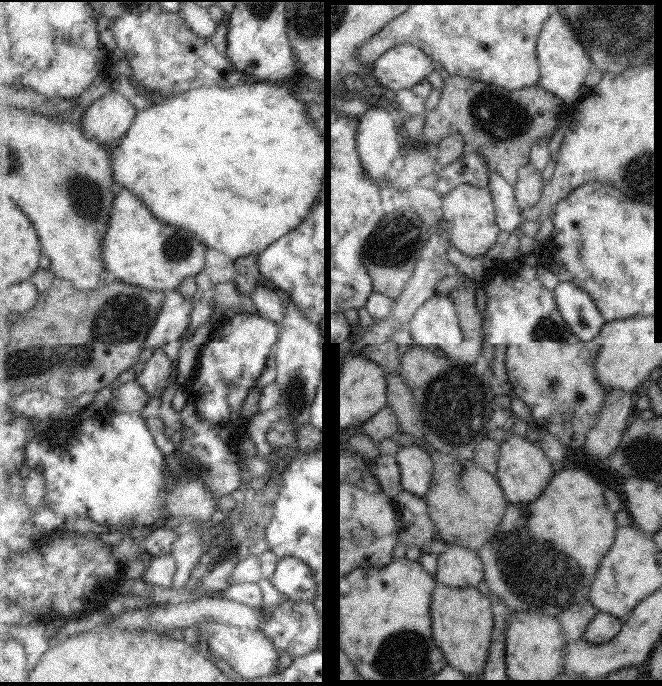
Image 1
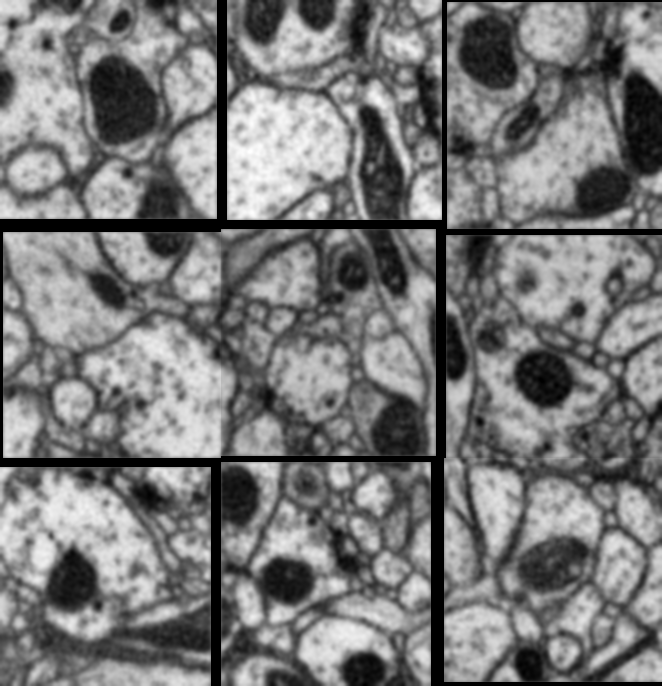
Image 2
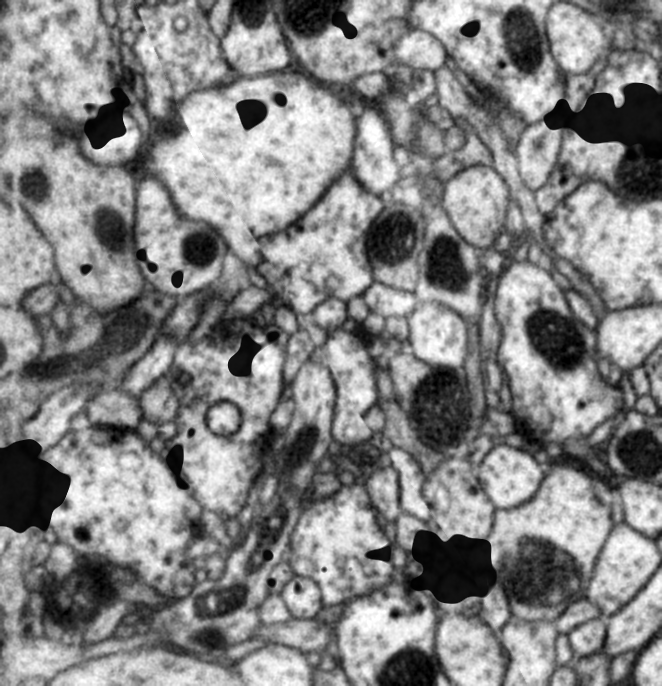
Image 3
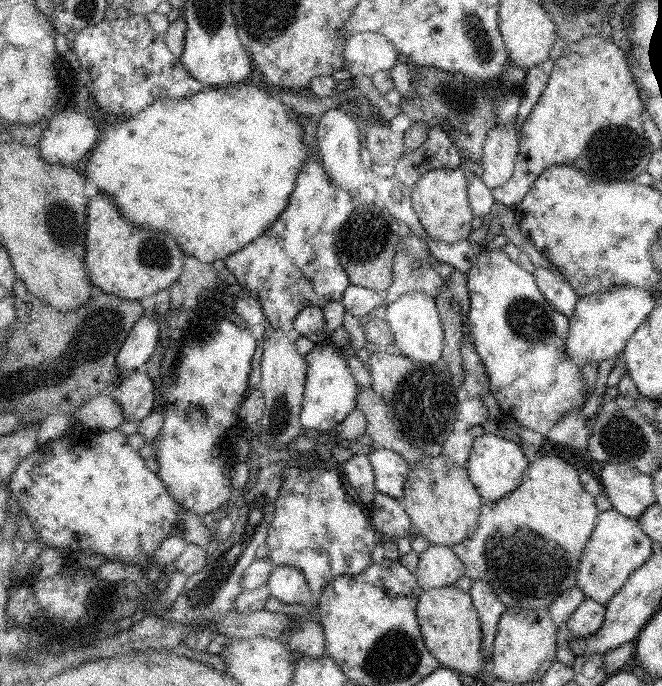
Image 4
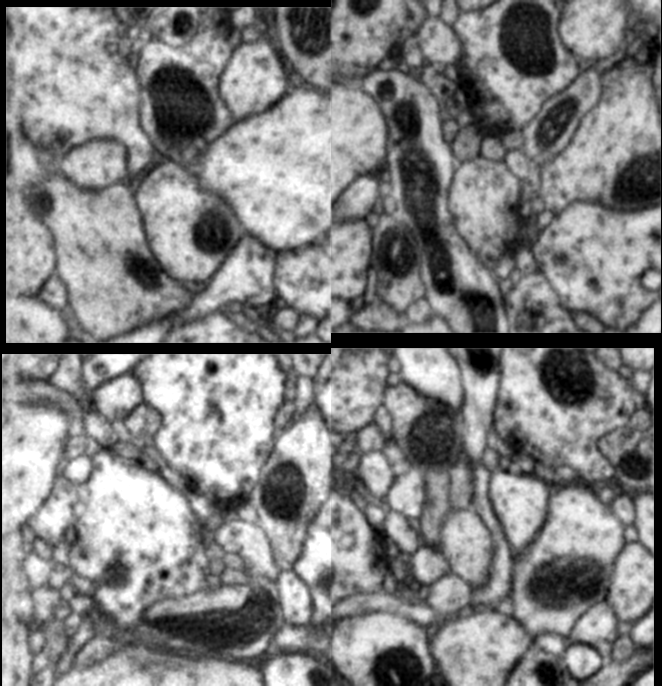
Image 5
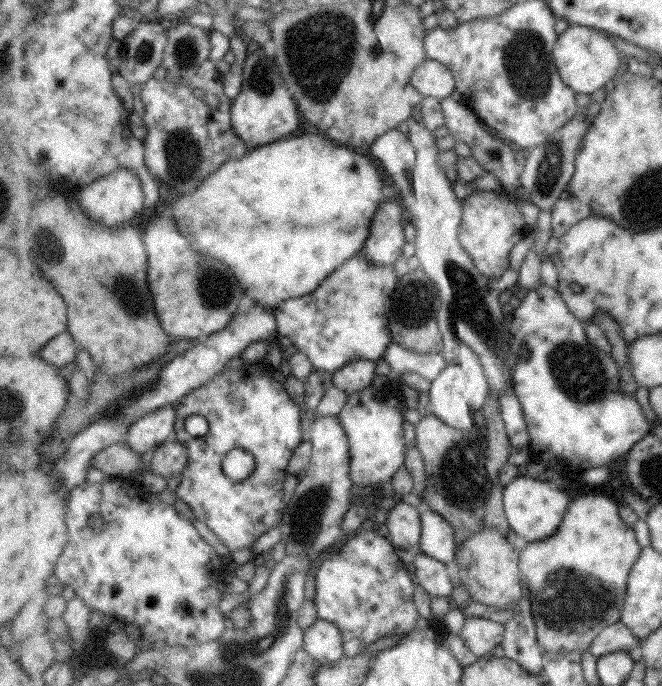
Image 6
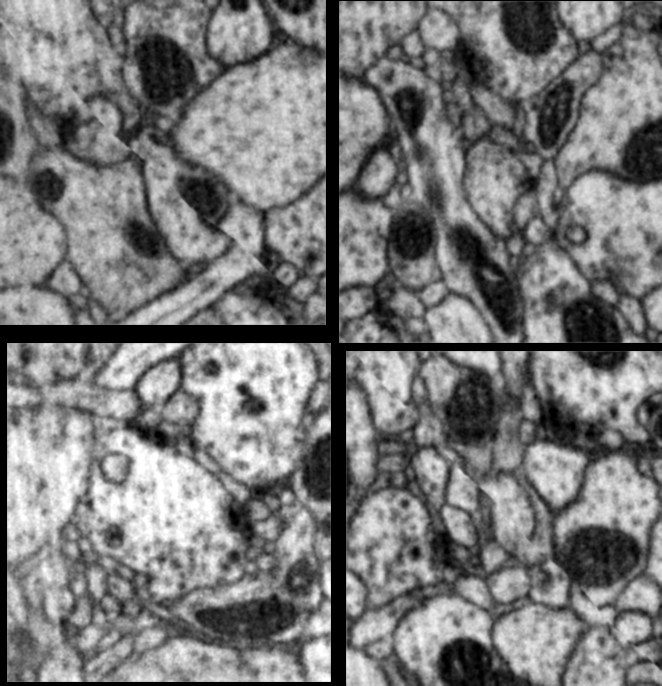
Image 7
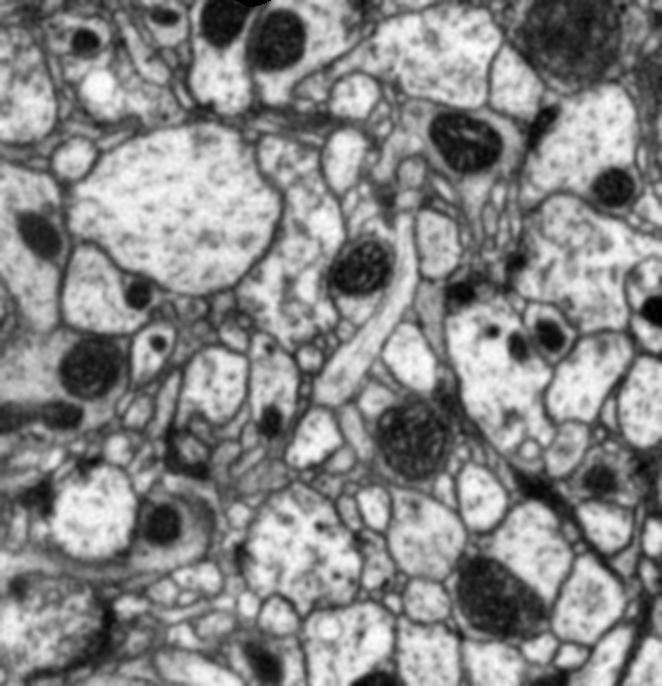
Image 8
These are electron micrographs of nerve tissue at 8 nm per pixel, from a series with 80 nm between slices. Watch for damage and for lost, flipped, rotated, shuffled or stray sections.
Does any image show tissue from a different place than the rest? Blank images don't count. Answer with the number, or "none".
none

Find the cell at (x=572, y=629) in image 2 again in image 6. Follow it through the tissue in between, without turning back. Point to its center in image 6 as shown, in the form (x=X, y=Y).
(x=617, y=638)

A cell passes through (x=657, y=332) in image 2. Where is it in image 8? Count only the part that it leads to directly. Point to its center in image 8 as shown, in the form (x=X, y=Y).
(x=584, y=380)

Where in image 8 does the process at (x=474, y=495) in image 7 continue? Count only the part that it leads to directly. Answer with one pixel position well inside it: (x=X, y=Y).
(x=376, y=503)

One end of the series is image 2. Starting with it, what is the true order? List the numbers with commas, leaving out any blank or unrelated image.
2, 5, 7, 6, 3, 4, 1, 8

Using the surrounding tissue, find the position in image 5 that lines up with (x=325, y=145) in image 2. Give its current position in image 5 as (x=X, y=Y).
(x=365, y=139)

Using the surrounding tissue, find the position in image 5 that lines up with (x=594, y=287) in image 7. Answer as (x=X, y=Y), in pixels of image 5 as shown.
(x=576, y=310)

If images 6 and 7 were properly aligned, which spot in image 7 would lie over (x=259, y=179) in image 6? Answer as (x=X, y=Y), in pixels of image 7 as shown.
(x=240, y=90)

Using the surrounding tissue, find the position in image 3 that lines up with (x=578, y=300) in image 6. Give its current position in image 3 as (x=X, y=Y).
(x=563, y=274)

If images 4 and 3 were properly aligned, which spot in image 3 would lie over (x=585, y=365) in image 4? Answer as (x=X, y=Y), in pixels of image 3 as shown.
(x=605, y=377)

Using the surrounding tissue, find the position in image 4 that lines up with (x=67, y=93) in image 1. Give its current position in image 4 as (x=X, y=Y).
(x=29, y=109)

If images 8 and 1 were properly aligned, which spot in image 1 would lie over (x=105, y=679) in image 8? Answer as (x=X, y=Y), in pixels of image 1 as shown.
(x=117, y=627)

